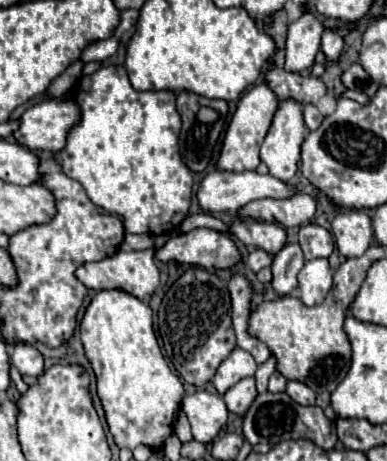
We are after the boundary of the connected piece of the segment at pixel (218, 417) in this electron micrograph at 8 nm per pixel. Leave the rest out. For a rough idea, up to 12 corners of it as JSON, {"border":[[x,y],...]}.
{"border":[[184,396],[192,438],[210,444],[228,420],[222,396]]}

